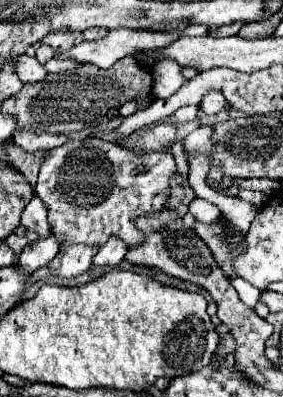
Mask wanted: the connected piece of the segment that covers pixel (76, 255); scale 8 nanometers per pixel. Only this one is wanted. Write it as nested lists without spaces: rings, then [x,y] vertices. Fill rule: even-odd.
[[[61,244],[59,254],[55,256],[55,260],[51,260],[51,264],[39,268],[33,276],[31,282],[37,280],[45,280],[49,276],[61,276],[61,278],[71,278],[71,276],[79,276],[85,270],[89,270],[89,266],[93,264],[93,258],[97,254],[99,246],[79,246],[73,244],[71,248],[67,244]]]

